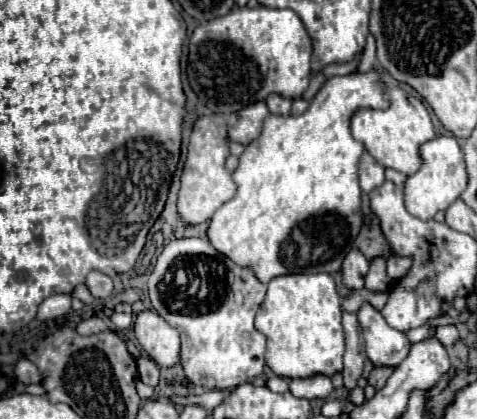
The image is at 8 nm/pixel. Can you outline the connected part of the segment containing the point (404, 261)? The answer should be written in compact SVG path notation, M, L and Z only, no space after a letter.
M391 256L387 260L387 276L391 280L397 280L409 270L409 266L411 266L411 258L395 258L395 256Z

